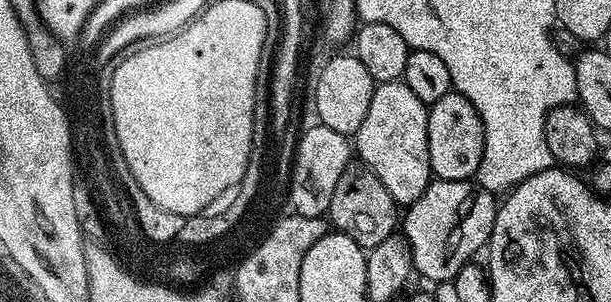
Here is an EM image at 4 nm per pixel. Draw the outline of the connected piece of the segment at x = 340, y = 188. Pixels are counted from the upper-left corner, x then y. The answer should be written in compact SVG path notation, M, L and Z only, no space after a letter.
M351 164L336 183L336 192L332 192L328 222L337 233L346 234L356 240L358 246L369 248L380 244L380 240L388 240L388 236L395 233L400 222L400 207L368 167Z

